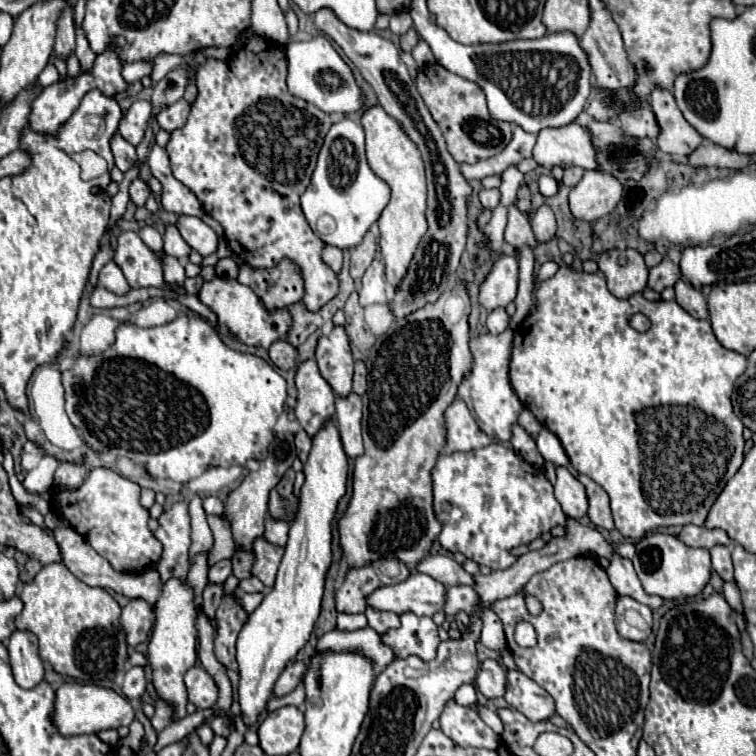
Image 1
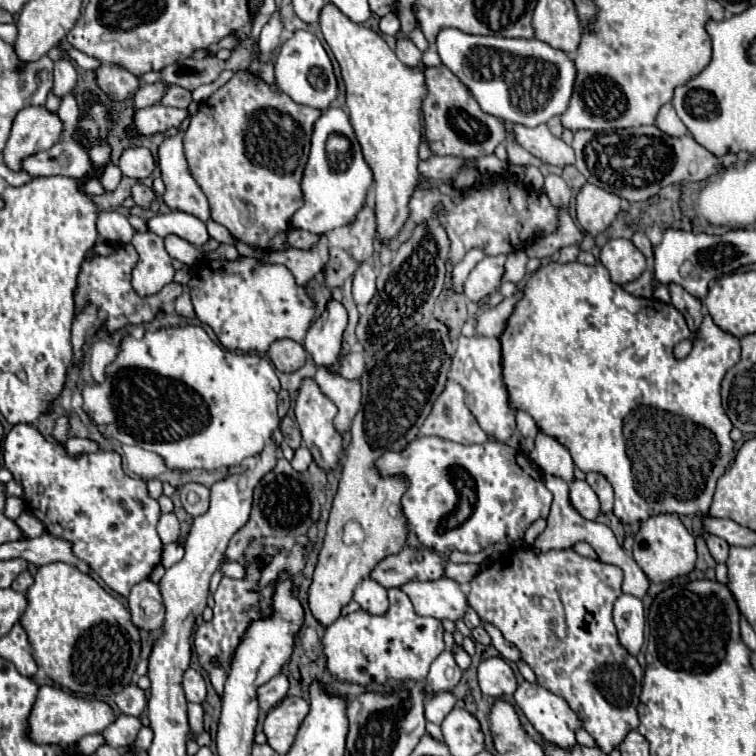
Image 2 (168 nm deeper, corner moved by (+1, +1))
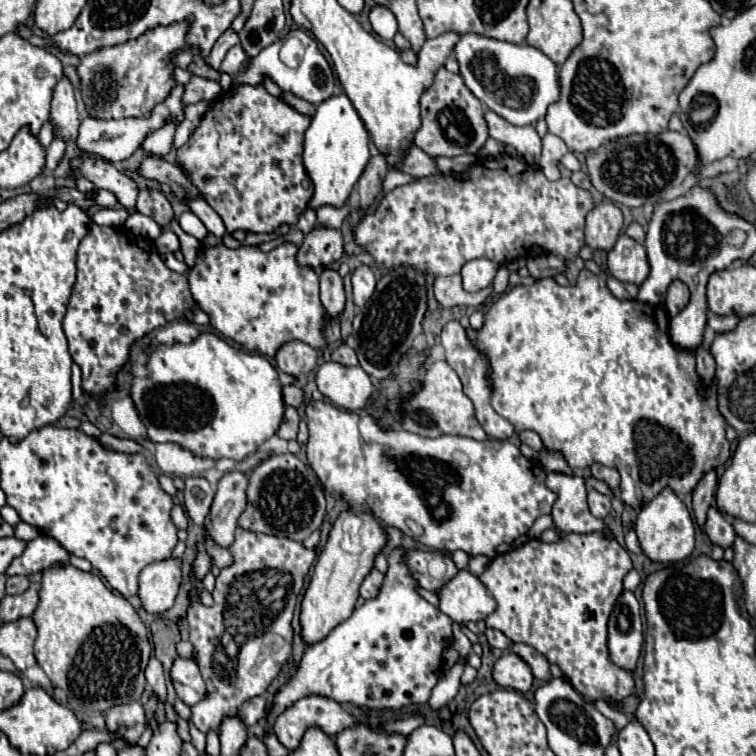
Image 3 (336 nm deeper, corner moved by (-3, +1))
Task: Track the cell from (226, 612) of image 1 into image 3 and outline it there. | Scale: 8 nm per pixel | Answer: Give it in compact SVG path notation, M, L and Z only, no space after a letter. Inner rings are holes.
M240 527L230 551L234 555L234 565L222 569L216 577L216 589L212 593L214 605L204 607L202 603L192 603L186 617L190 643L198 651L198 665L208 687L208 701L200 701L192 707L192 723L202 733L208 733L208 729L218 729L222 717L236 713L246 699L266 693L270 681L292 657L292 617L298 601L296 597L304 587L304 577L308 575L310 565L316 559L316 551L306 549L298 541L252 533ZM230 641L240 647L234 667L236 675L222 675L212 667L212 661L216 647L218 655L228 657L226 645Z

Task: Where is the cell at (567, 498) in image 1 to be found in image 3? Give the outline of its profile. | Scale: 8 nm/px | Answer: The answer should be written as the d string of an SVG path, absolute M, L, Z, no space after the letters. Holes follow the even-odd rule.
M592 489L592 491L588 491L588 507L594 517L604 519L610 513L610 497Z

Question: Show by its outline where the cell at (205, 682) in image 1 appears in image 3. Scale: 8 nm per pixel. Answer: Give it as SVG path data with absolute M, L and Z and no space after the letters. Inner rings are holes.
M176 659L170 673L172 673L176 695L186 705L196 705L198 701L204 699L206 685L204 685L198 665L192 659Z

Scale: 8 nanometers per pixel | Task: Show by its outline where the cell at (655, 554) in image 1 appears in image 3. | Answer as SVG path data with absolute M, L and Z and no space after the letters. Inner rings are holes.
M664 489L662 493L658 493L658 497L654 497L654 501L642 507L634 529L644 555L654 563L684 561L694 551L694 521L686 505L672 493L672 489Z

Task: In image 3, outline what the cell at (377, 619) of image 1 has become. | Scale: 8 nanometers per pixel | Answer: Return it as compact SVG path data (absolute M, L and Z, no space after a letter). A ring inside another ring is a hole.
M372 569L370 575L364 579L364 583L362 583L362 587L360 587L360 595L362 595L364 599L374 599L374 597L378 597L382 583L384 583L384 575L382 575L378 569Z

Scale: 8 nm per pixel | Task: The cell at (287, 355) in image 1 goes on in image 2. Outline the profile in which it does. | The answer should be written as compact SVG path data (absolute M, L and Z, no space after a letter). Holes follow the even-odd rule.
M280 339L280 341L274 341L270 345L268 357L278 371L292 373L292 371L298 371L304 365L308 353L300 343L290 341L290 339Z

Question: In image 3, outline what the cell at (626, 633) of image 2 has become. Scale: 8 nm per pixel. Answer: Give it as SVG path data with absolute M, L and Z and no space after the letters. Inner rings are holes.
M624 591L618 597L608 621L610 659L624 669L634 669L642 651L642 643L644 635L640 603L632 591Z

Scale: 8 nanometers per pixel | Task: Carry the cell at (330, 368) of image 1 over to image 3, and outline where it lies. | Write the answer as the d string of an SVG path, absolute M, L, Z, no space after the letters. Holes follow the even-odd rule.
M324 269L320 275L320 299L326 309L326 319L342 317L342 311L344 311L342 277L332 269Z

